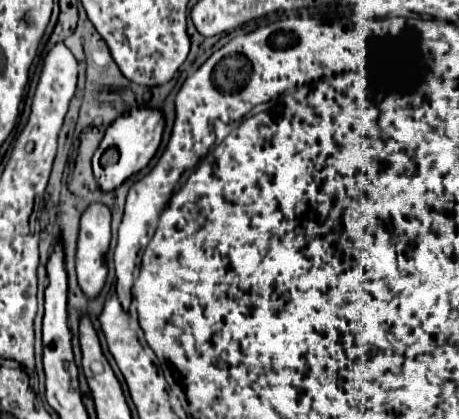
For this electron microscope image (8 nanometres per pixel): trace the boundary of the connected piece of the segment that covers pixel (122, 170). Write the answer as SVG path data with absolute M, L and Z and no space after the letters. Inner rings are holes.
M134 108L128 114L120 116L106 132L102 144L98 146L94 158L92 158L92 166L94 166L94 178L100 186L102 192L114 192L116 188L120 188L128 178L132 178L134 174L138 174L142 168L148 166L148 162L152 160L152 156L156 154L156 148L160 144L162 138L162 130L164 130L164 118L162 112L158 110L148 110L148 108ZM108 148L116 148L118 150L118 160L102 160L102 156L106 154Z

